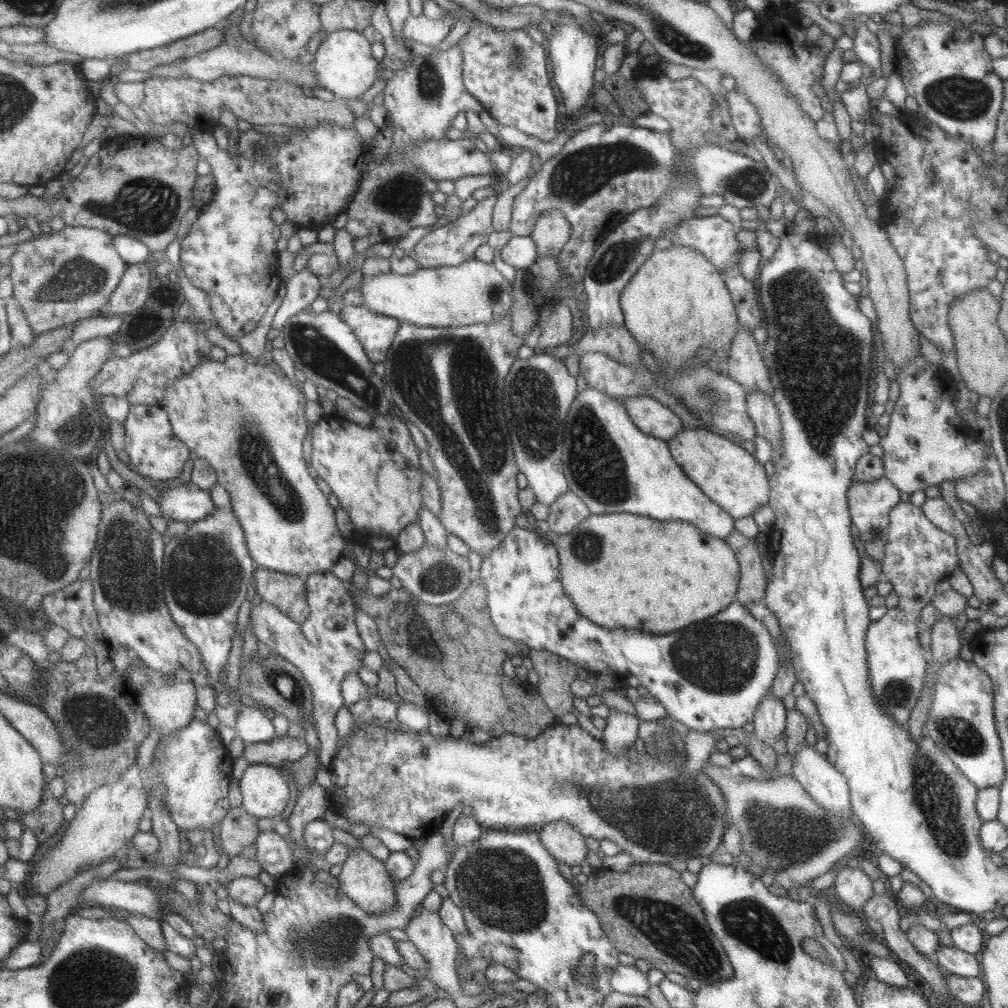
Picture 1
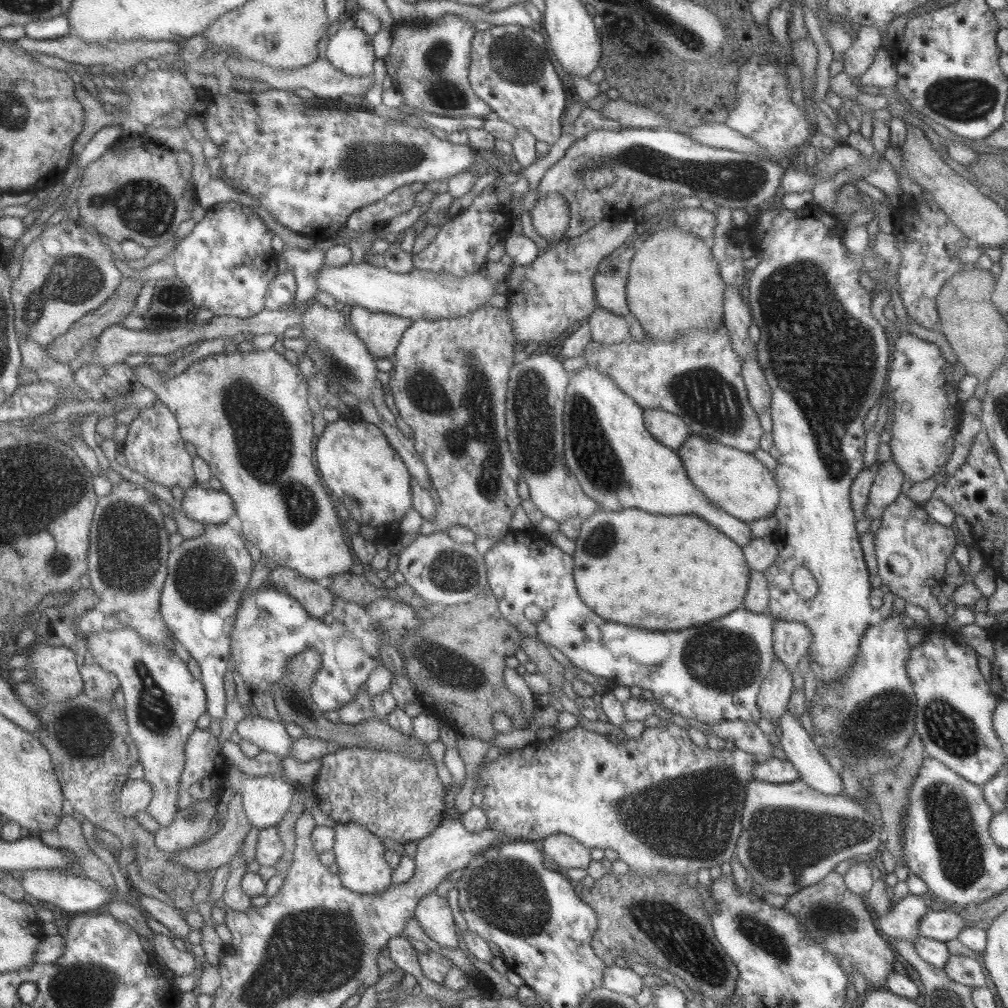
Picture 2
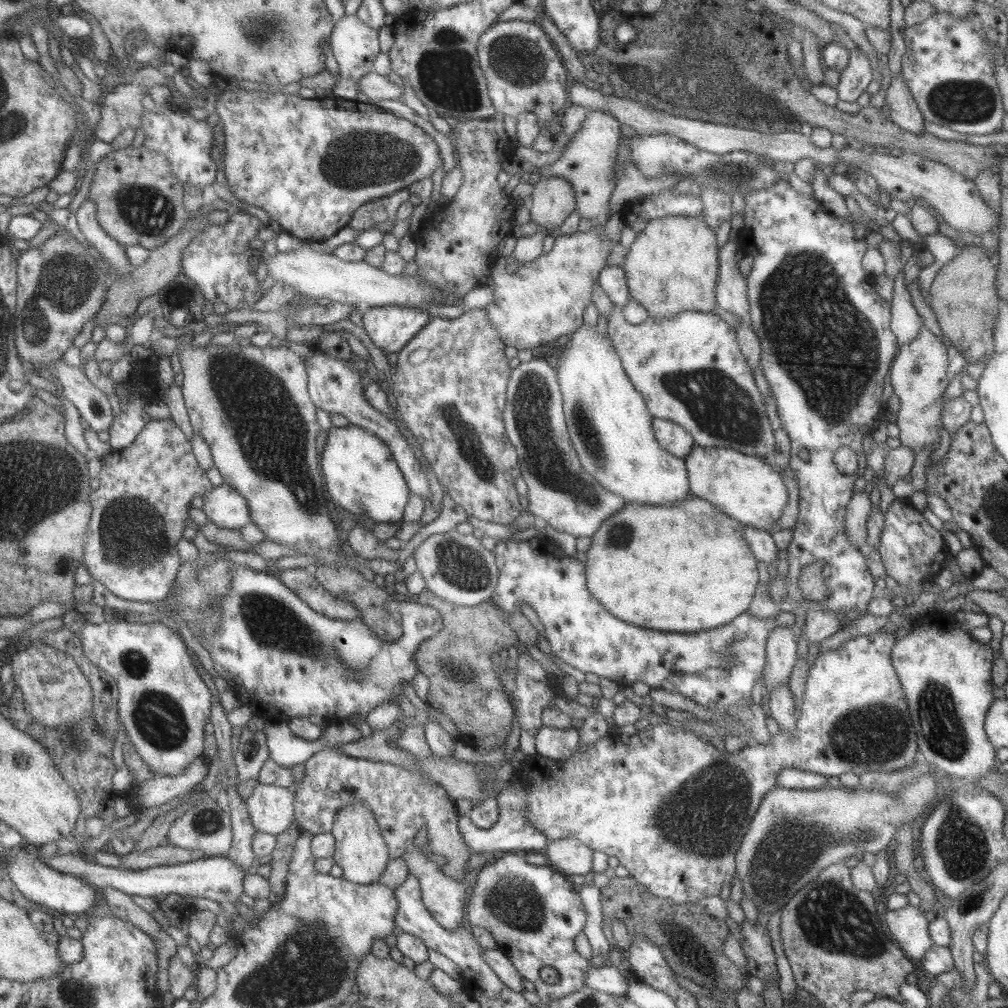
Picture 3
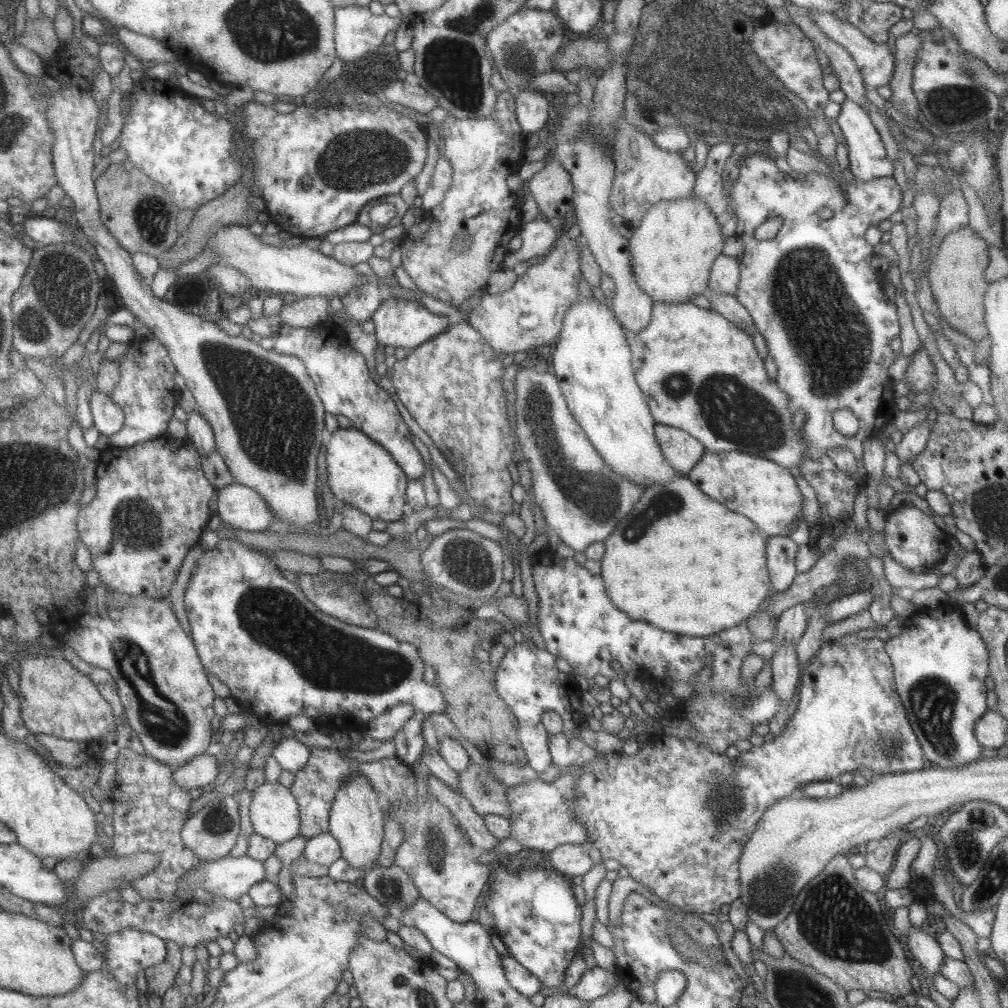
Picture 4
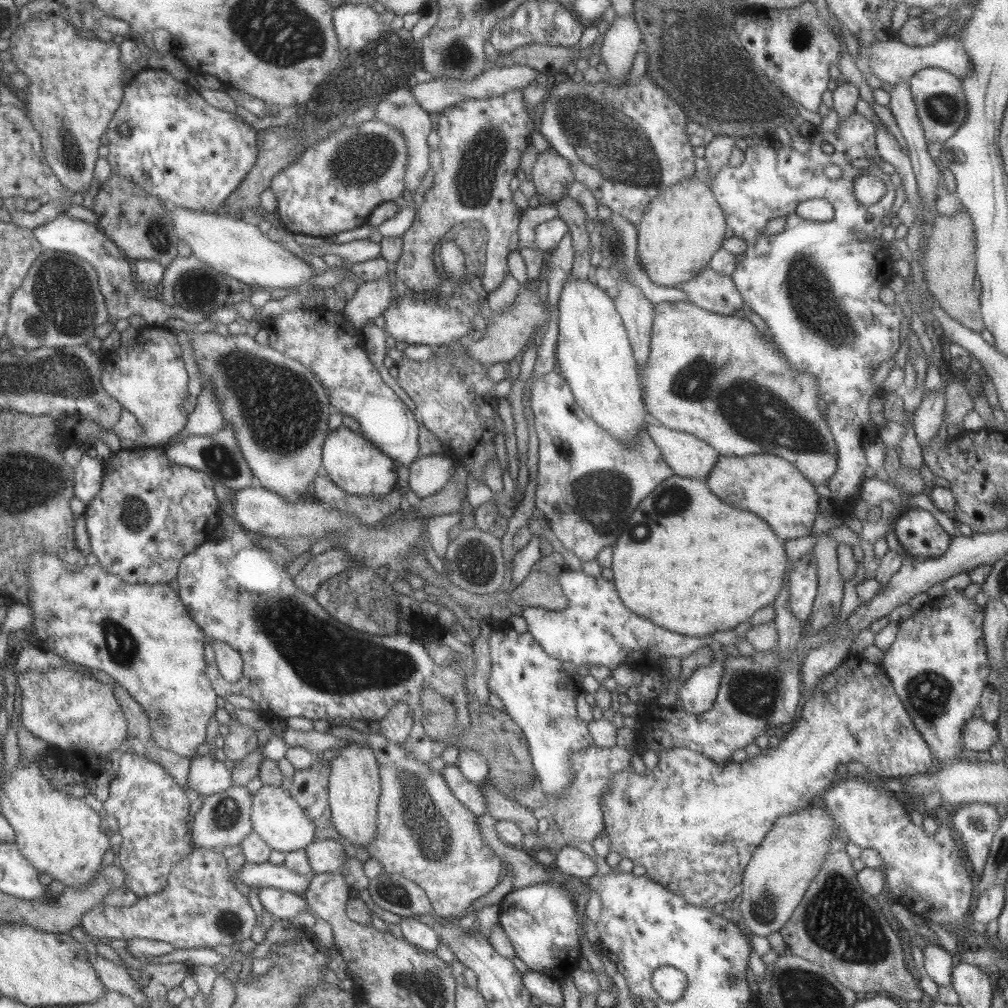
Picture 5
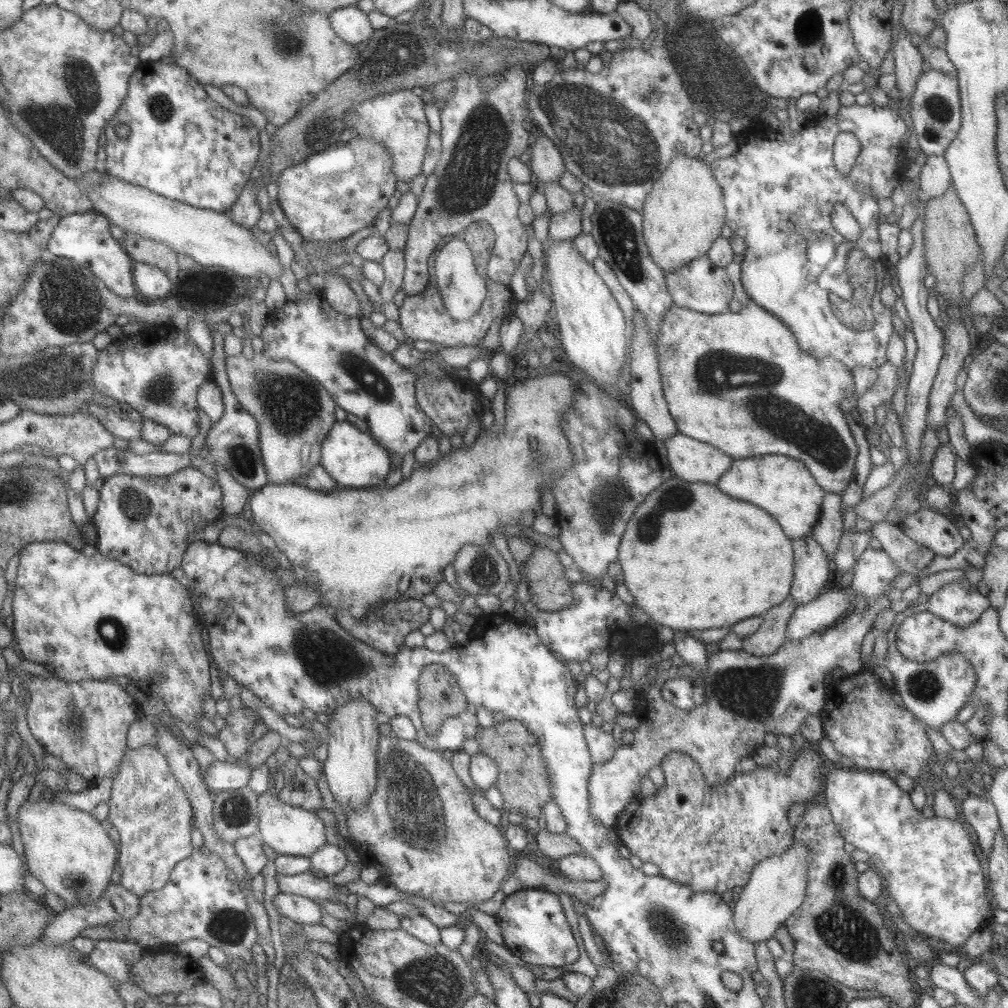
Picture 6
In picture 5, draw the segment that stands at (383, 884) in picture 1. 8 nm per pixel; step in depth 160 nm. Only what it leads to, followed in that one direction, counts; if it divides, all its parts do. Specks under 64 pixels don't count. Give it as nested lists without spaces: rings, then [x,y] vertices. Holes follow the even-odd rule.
[[[347,743],[337,750],[337,756],[330,761],[327,788],[331,826],[353,846],[367,846],[373,840],[376,831],[380,793],[379,768],[373,751],[357,743]]]

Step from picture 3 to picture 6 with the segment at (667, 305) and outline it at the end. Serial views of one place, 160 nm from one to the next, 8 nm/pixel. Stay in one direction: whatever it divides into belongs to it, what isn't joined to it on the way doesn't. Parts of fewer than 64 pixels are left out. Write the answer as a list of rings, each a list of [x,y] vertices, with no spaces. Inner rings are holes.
[[[675,155],[669,167],[654,180],[641,210],[642,235],[651,261],[665,275],[706,255],[711,243],[721,234],[725,211],[721,188],[709,166],[700,157]]]

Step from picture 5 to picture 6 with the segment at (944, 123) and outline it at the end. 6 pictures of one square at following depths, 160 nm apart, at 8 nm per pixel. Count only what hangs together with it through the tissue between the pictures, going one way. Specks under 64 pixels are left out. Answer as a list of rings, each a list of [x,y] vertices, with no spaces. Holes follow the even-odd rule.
[[[927,67],[917,77],[909,100],[909,114],[920,152],[926,156],[942,156],[961,126],[960,98],[954,76]]]

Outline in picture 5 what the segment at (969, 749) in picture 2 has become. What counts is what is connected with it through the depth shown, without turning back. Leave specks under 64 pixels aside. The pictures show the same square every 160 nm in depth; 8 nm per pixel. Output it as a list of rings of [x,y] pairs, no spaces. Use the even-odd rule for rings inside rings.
[[[938,590],[932,599],[914,610],[913,615],[897,624],[897,635],[894,642],[883,653],[880,665],[895,694],[907,711],[913,726],[919,731],[921,739],[925,741],[931,755],[944,763],[959,759],[962,728],[971,719],[971,712],[979,706],[979,696],[987,685],[985,679],[989,675],[986,647],[983,643],[982,622],[983,608],[962,596],[963,591]]]

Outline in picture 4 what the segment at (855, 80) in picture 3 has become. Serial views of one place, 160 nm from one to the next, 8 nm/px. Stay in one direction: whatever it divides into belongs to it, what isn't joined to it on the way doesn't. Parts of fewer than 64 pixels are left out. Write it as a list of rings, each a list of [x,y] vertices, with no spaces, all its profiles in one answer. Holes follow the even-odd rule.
[[[845,97],[840,102],[840,112],[835,122],[837,122],[837,126],[841,129],[843,137],[845,137],[849,157],[849,170],[851,170],[855,180],[868,182],[872,179],[892,177],[894,171],[892,163],[887,160],[883,142],[881,142],[879,134],[875,131],[862,106]]]

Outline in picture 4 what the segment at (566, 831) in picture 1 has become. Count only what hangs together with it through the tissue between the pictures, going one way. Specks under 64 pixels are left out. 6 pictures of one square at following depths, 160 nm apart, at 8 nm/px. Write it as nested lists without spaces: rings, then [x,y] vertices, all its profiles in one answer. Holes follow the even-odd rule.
[[[565,843],[557,845],[549,852],[549,862],[556,872],[569,879],[573,876],[584,876],[593,863],[587,855],[585,844]]]

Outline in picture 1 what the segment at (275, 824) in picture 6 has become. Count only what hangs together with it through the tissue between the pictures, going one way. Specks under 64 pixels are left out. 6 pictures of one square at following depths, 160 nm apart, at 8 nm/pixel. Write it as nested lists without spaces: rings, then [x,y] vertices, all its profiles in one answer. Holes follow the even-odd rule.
[[[253,763],[239,776],[240,804],[251,816],[271,818],[281,816],[293,792],[278,767]]]

